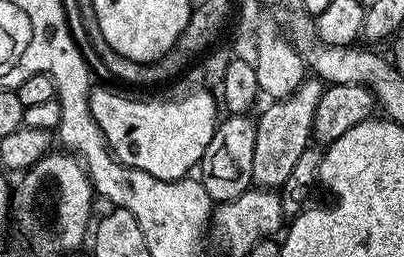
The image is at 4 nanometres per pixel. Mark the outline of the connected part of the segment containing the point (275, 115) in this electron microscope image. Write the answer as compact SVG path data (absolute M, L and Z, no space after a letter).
M315 76L305 77L304 82L289 98L273 101L255 119L257 136L254 145L252 181L257 187L280 188L290 176L295 162L313 141L312 125L315 108L323 96L325 83Z

